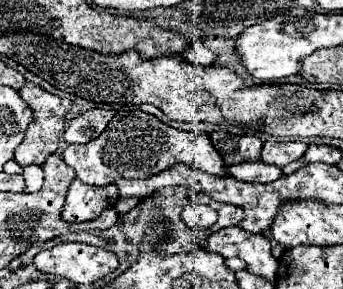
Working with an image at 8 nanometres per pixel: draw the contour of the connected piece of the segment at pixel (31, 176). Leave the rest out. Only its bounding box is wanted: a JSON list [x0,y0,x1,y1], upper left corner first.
[24,164,42,192]

